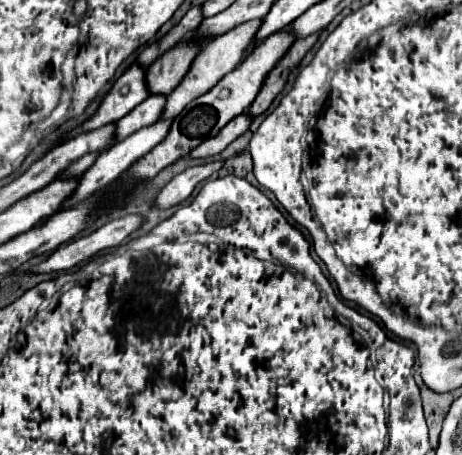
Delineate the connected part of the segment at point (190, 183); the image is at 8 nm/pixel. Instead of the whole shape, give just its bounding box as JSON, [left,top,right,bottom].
[156,161,224,209]

